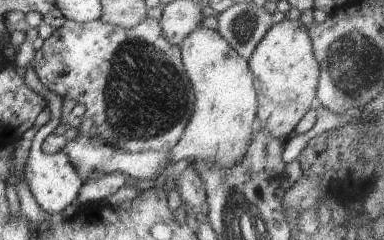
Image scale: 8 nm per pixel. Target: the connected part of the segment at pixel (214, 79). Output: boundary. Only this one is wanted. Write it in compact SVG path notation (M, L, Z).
M199 26L178 45L194 90L194 112L171 150L174 160L187 158L221 168L238 165L258 127L258 100L249 63L229 46L218 30Z

